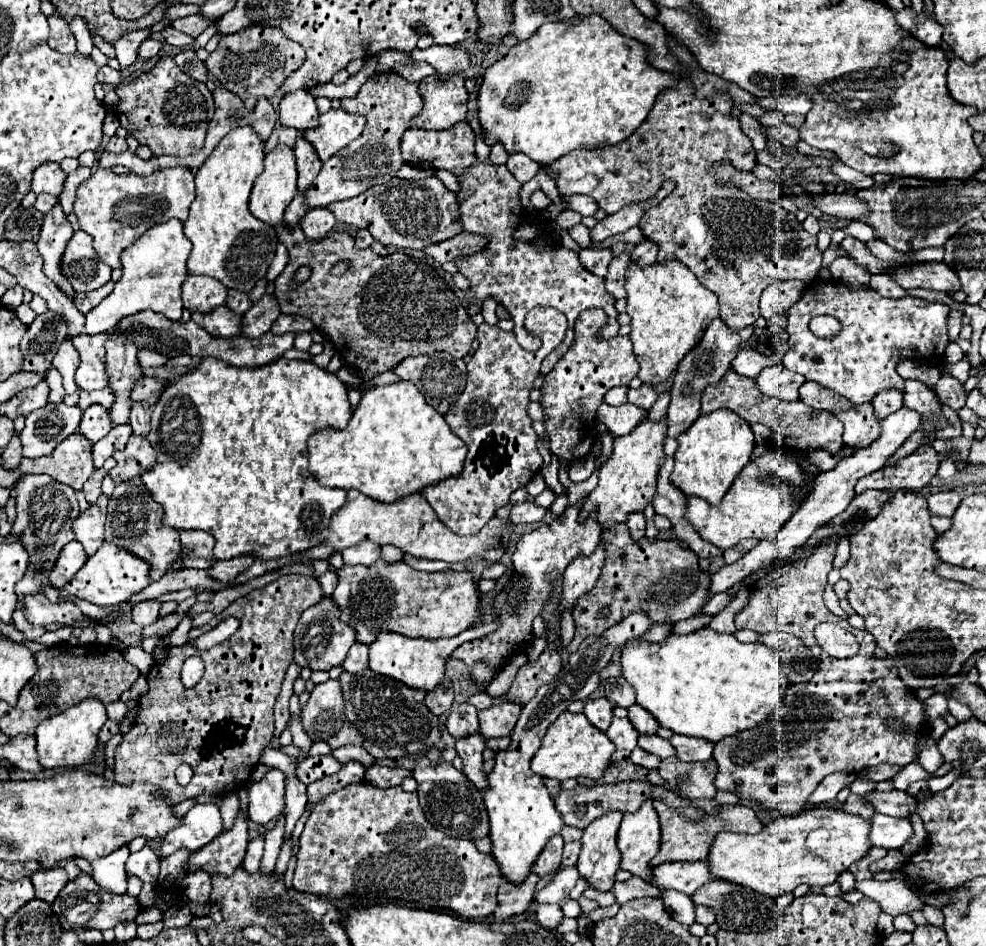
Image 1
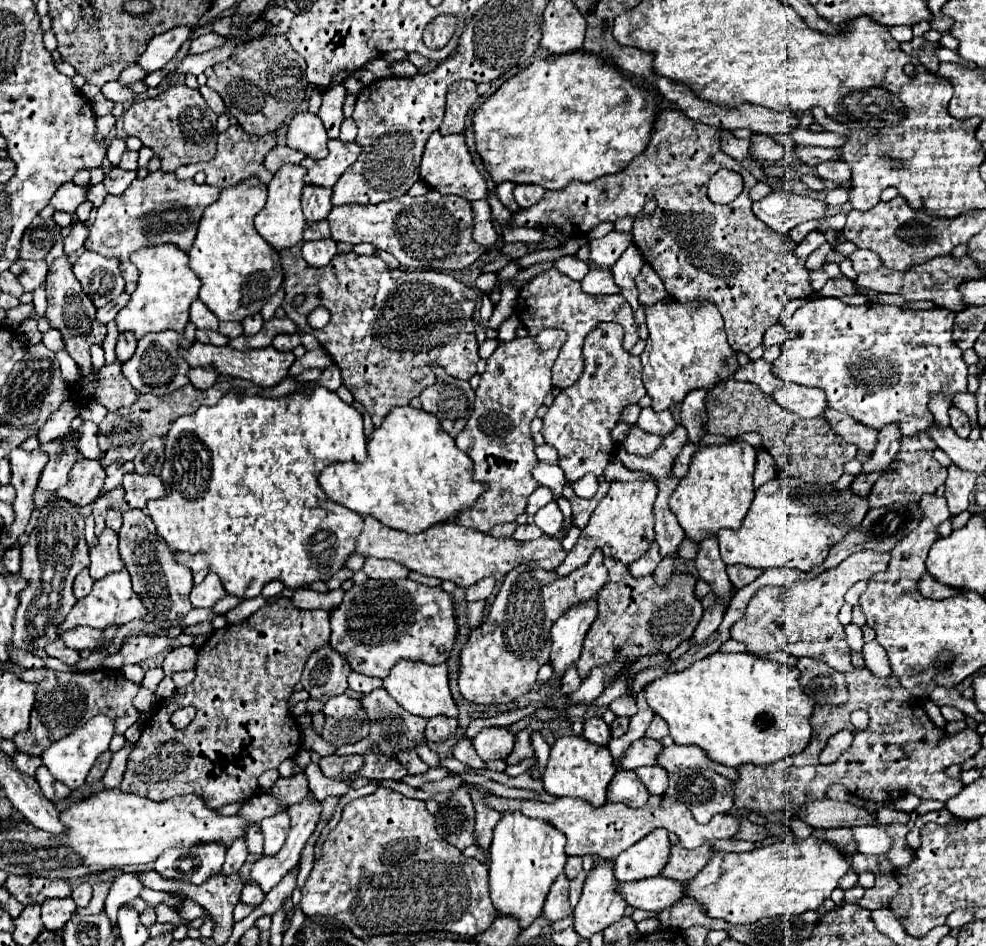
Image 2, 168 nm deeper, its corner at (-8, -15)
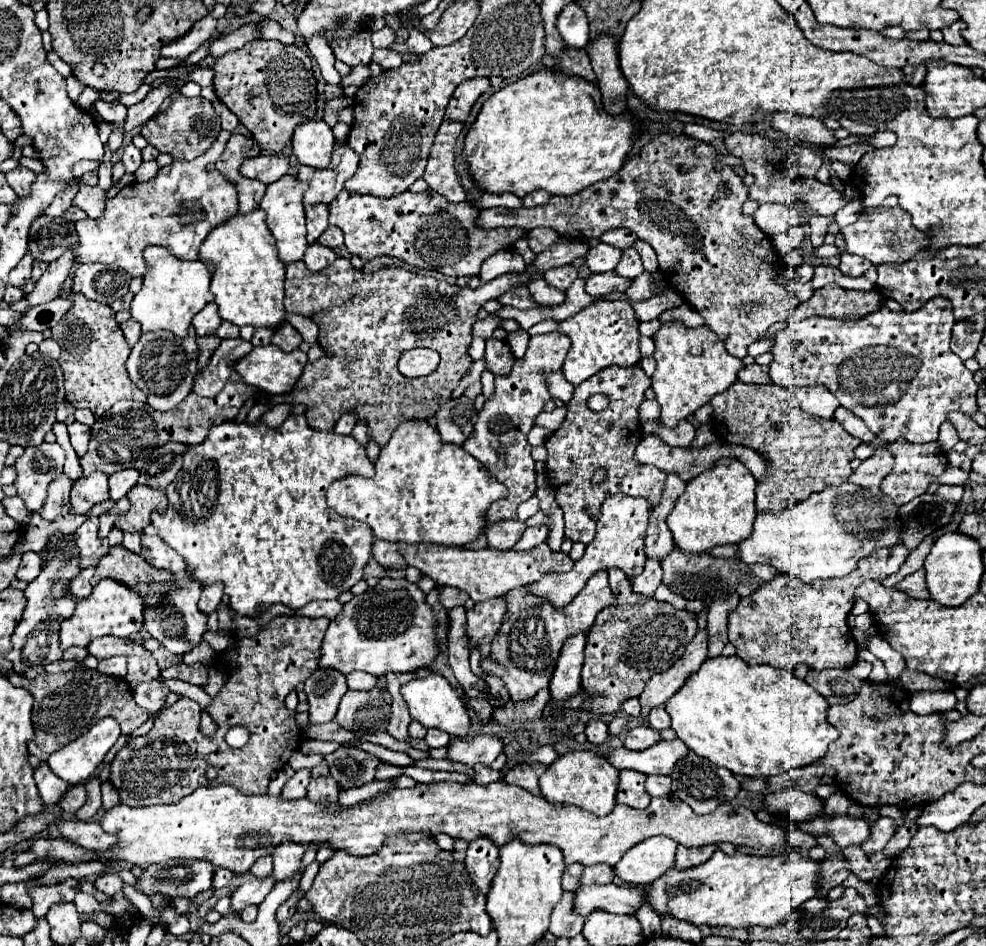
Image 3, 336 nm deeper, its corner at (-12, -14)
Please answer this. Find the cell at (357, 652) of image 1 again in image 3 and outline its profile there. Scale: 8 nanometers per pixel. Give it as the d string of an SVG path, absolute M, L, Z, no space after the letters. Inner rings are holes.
M353 671L353 673L347 675L347 687L349 689L361 689L363 691L363 689L375 687L375 683L377 683L377 677L367 675L363 671Z

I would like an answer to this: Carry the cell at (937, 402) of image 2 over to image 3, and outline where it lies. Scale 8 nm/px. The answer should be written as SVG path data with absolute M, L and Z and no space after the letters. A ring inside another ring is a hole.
M943 423L941 431L939 431L939 439L937 439L937 443L943 447L943 451L951 451L951 447L957 441L959 441L959 437L957 437L957 431L951 427L951 423Z

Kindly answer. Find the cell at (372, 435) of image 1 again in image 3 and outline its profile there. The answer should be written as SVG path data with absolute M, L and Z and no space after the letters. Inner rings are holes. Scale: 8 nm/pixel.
M407 421L381 449L375 479L335 481L327 491L327 505L341 517L367 523L383 541L465 545L485 531L489 505L503 497L507 487L463 447L443 443L427 421Z

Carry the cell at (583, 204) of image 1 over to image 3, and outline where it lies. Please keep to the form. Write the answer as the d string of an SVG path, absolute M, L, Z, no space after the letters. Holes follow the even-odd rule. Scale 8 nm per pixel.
M615 229L615 231L607 231L607 235L601 237L601 241L613 245L613 247L619 247L619 249L627 249L627 247L633 247L635 241L639 237L633 233L633 231L627 231L627 229Z

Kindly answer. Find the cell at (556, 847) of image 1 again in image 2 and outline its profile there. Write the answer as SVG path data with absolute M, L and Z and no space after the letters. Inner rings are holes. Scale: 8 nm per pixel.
M561 874L553 882L553 886L551 886L551 890L545 898L543 914L547 916L549 922L555 922L555 920L565 918L567 914L571 914L571 908L567 904L567 892L569 892L569 880L567 880L565 874Z

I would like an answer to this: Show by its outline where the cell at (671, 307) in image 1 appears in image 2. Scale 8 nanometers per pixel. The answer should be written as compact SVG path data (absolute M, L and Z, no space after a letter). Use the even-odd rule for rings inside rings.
M659 300L645 306L649 338L641 354L641 374L647 394L653 398L651 408L667 410L681 402L687 392L695 388L711 388L719 380L727 380L735 370L735 352L727 344L723 318L717 306L707 300L679 302L679 300ZM727 362L727 366L723 366Z

